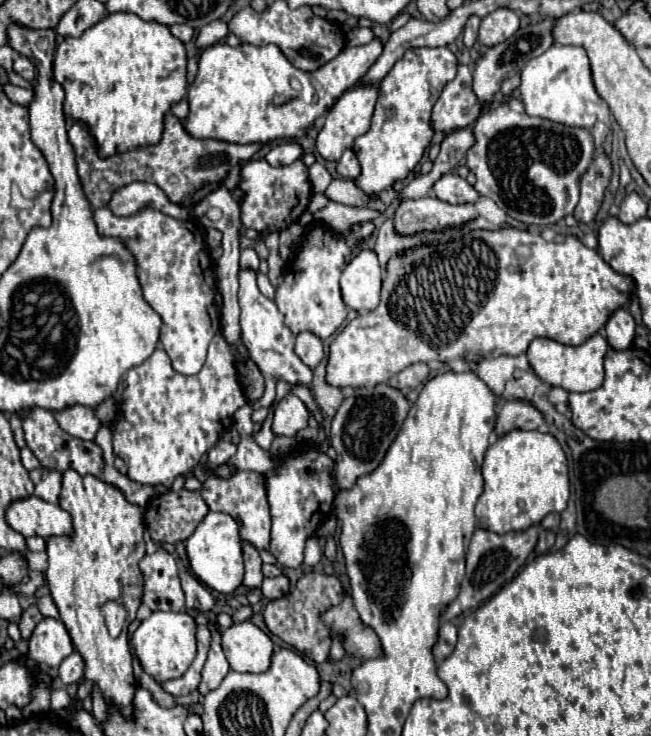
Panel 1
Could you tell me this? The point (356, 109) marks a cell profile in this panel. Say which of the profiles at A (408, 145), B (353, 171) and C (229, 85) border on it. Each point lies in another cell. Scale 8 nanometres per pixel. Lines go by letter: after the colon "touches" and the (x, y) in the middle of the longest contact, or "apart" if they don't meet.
A: touches (370, 118)
B: touches (342, 153)
C: touches (337, 99)

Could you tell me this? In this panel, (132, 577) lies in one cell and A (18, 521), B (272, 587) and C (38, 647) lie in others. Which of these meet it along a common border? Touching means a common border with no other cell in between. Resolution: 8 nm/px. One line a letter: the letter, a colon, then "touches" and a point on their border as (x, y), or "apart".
A: touches (71, 522)
B: apart
C: touches (68, 633)

